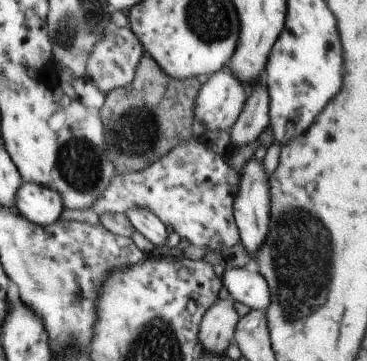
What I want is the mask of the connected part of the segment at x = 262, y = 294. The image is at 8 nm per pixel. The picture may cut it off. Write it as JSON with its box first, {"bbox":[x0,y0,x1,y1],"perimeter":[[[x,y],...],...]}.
{"bbox":[221,266,271,312],"perimeter":[[[251,266],[232,268],[224,271],[221,280],[224,292],[227,292],[233,301],[242,302],[249,306],[250,310],[266,312],[271,302],[270,288],[256,269]]]}

